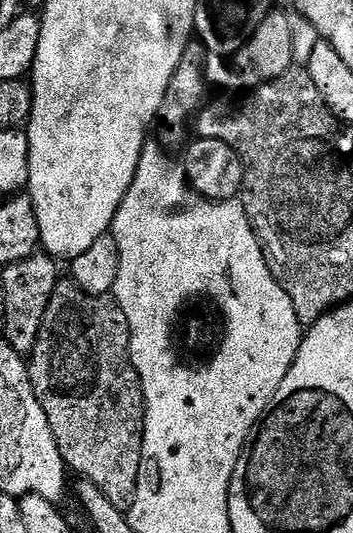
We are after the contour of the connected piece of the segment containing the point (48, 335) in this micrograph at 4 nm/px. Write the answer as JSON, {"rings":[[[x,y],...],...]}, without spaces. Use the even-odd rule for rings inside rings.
{"rings":[[[60,280],[55,288],[55,294],[49,299],[49,307],[45,311],[45,319],[41,323],[39,332],[39,342],[35,345],[35,351],[29,361],[31,370],[31,382],[33,383],[34,394],[49,419],[50,430],[53,431],[53,437],[57,441],[58,450],[61,451],[62,459],[68,465],[68,468],[80,478],[93,482],[97,488],[103,491],[103,494],[109,498],[114,507],[127,513],[136,499],[137,479],[140,473],[141,451],[143,450],[144,439],[144,415],[146,405],[144,403],[144,389],[141,379],[131,362],[131,332],[129,331],[129,319],[125,319],[125,311],[110,296],[104,295],[95,297],[92,293],[84,293],[79,286],[70,280]]]}

